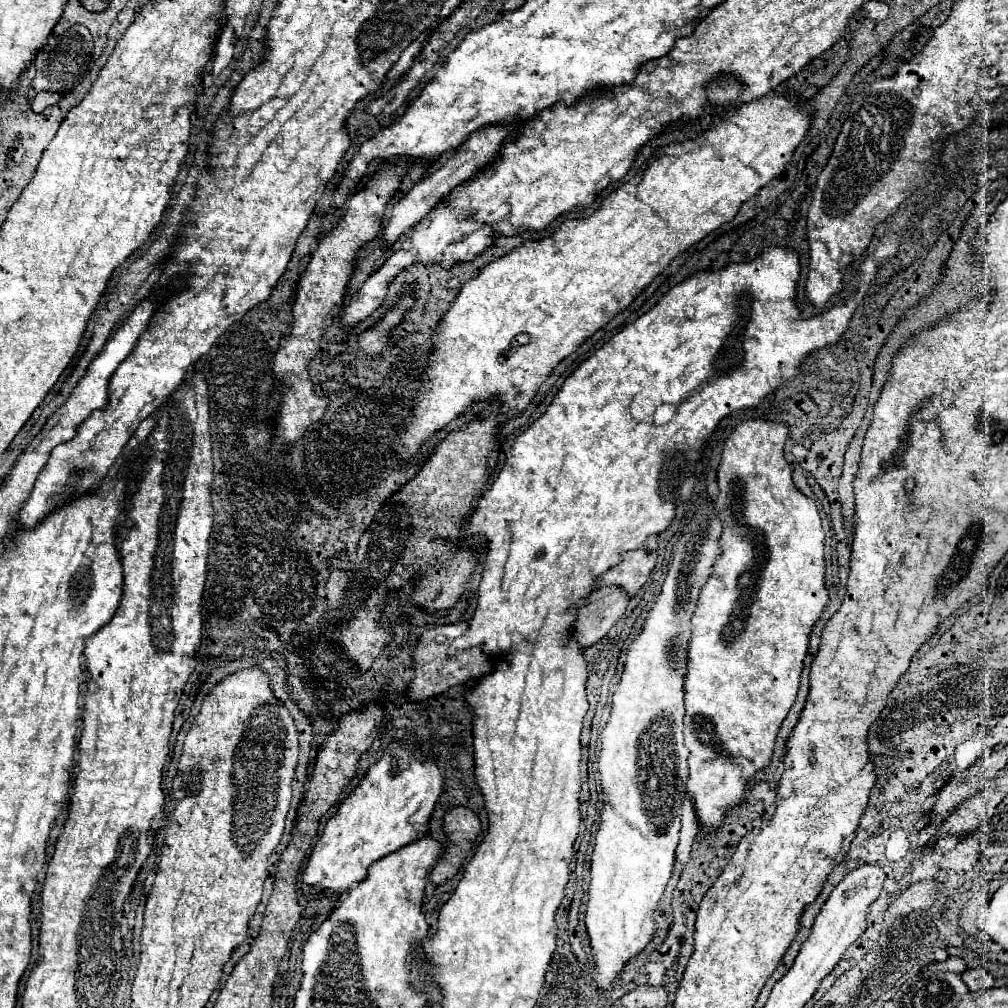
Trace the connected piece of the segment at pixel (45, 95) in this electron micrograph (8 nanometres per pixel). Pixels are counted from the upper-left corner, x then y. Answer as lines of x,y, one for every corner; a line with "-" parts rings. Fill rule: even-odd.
41,91
30,104
30,109
35,113
40,113
44,111
46,107
55,105
58,101
60,101
60,95
58,95
58,93

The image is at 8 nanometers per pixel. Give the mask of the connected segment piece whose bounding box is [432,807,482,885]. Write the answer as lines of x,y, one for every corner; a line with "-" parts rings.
454,807
444,815
444,831
450,837
450,845
432,869
432,881
436,885
450,881
470,859
476,835
482,835
482,823
472,809

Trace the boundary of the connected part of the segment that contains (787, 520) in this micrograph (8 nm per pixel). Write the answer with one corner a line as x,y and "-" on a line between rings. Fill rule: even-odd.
746,421
738,425
732,435
724,443
722,451
722,461
718,467
718,487
720,495
716,501
716,511
718,519
722,521
722,535
720,535
720,557
714,563
714,571
704,583
704,589
700,589
700,597
696,603
696,611
692,615
692,637
688,645
688,665
686,665
686,675
684,675
684,707
686,707
686,717
684,717
684,739
686,747
690,749
688,757
688,781
686,781
686,791
692,795
696,815
700,819
700,825
706,831
716,829
722,819
724,811
732,803
740,803
744,799
744,789
746,783
754,777
758,769
764,769
770,763
772,749
774,749
774,739
778,735
780,723
788,715
790,707
794,705
798,687
800,687
800,673
802,673
802,663
808,653
808,635
818,619
820,611
828,603
828,593
824,587
824,531
822,531
822,521
818,515
818,509
810,497
800,493
792,481
792,467
786,463
782,447
788,439
788,429
782,423
766,423
766,421

